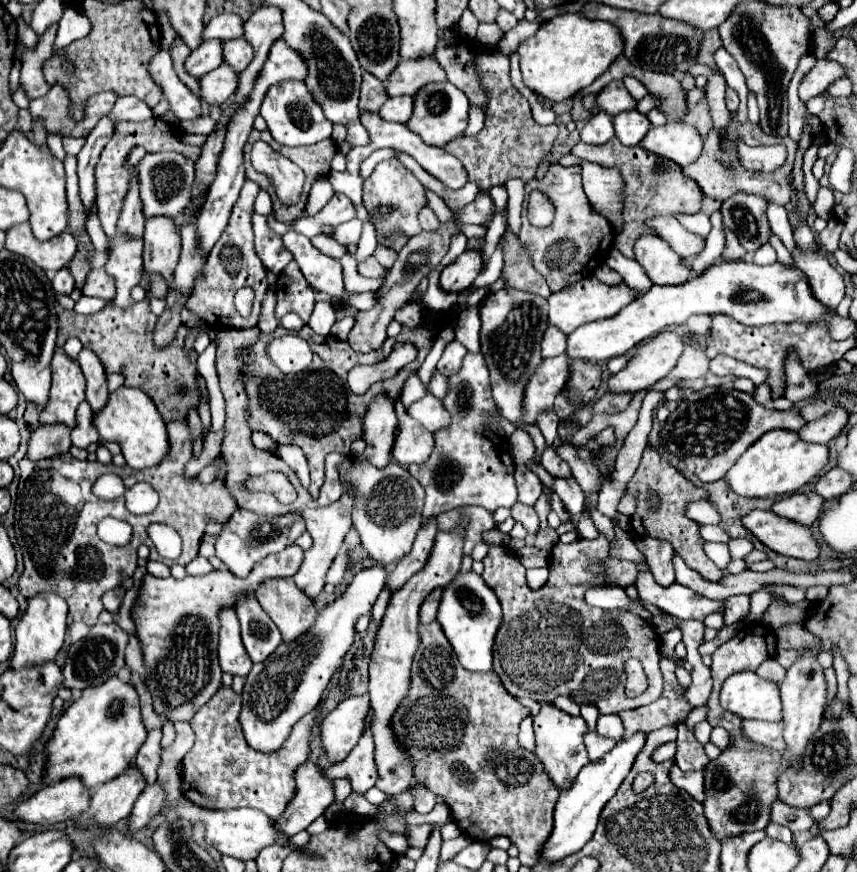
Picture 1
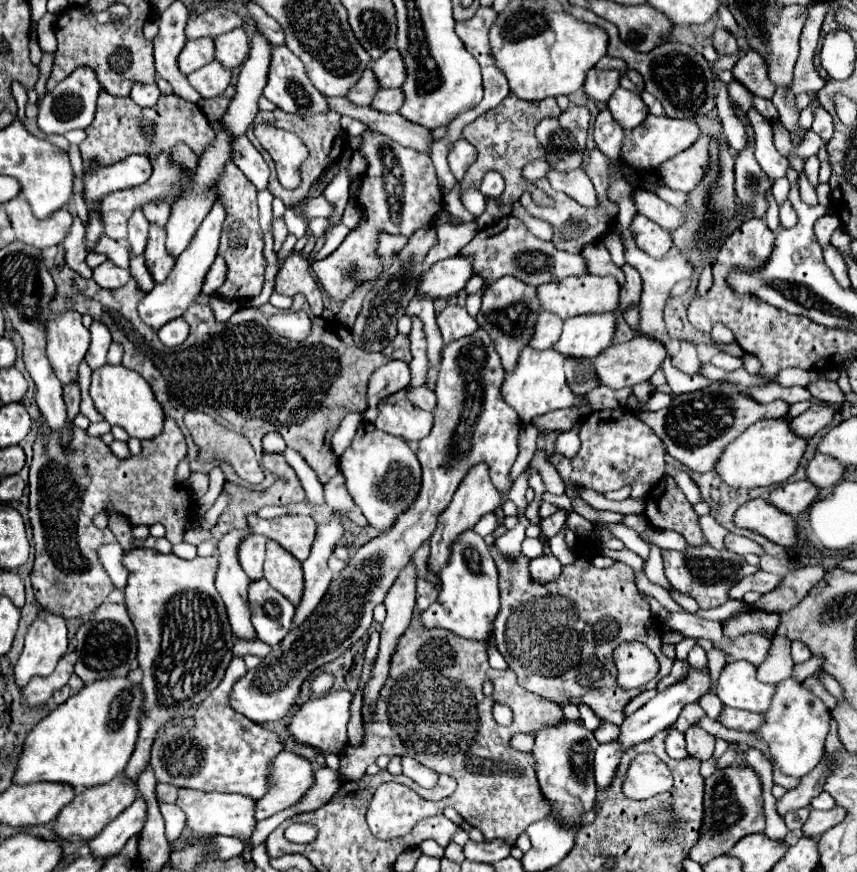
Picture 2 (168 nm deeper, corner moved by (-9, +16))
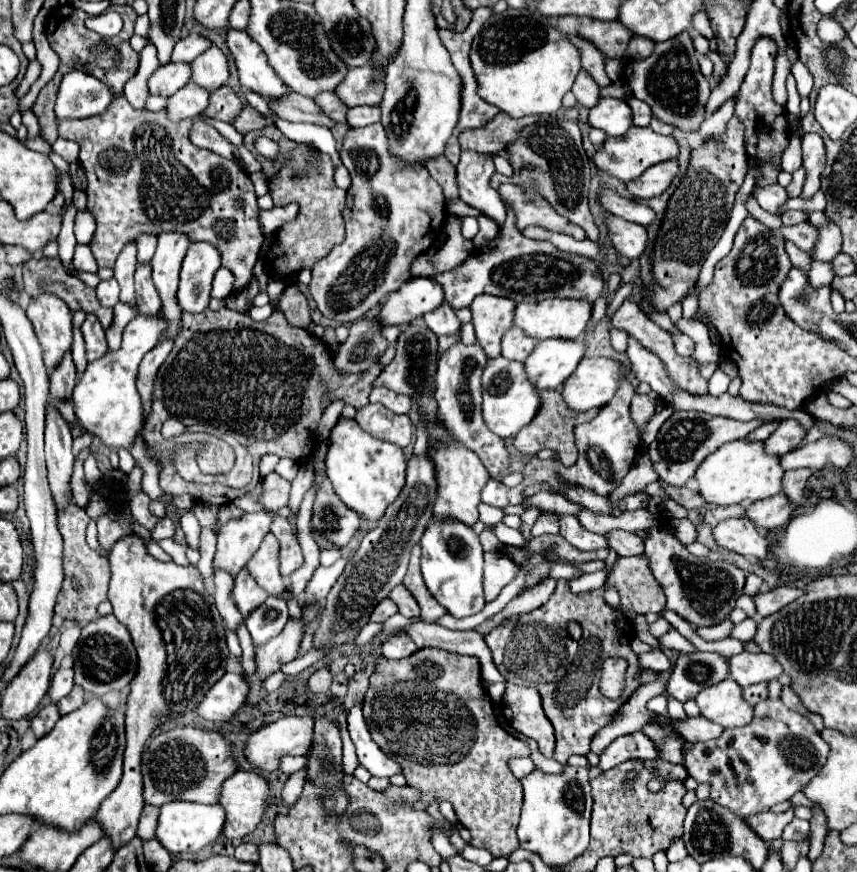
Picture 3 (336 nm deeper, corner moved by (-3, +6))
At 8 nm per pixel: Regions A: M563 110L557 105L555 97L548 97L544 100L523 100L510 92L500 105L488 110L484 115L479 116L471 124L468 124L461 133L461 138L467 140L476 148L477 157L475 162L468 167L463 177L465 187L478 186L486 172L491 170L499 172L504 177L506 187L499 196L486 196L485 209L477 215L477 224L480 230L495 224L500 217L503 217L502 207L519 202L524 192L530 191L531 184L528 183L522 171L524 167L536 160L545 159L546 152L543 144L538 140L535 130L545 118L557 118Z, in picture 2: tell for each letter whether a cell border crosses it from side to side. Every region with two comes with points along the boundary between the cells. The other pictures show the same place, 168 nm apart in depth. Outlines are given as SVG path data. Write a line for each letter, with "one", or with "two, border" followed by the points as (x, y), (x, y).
A: one

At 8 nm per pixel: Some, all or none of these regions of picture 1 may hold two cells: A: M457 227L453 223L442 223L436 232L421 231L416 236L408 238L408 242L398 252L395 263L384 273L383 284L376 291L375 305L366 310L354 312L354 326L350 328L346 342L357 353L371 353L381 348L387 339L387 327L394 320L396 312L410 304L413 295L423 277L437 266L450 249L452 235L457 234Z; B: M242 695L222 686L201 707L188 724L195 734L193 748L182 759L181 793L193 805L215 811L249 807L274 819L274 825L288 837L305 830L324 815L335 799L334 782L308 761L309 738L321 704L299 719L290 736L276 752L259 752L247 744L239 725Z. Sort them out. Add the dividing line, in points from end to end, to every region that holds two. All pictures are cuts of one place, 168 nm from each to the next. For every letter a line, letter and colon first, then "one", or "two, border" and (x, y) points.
A: one
B: two, border (307, 762), (301, 763), (294, 770), (293, 797), (286, 804), (281, 814), (274, 819)

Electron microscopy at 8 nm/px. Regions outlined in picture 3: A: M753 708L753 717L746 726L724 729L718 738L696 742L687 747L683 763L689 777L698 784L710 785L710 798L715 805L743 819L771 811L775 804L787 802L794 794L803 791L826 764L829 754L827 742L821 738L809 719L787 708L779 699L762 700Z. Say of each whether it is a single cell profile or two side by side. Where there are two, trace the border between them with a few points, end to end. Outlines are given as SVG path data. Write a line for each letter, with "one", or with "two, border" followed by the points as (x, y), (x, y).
A: one

